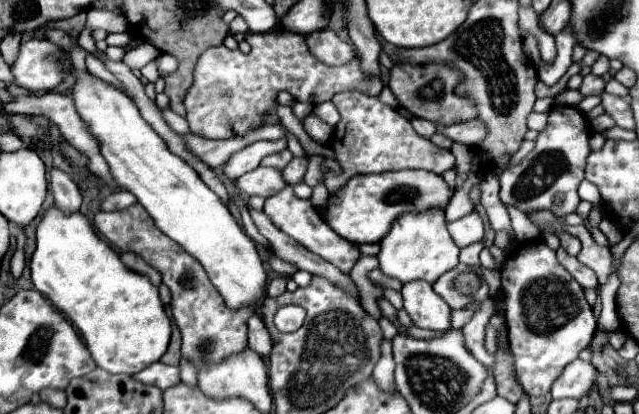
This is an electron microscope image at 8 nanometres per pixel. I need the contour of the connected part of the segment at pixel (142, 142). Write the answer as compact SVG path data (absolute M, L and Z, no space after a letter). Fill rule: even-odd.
M70 67L68 75L76 77L72 87L76 111L98 139L100 155L106 159L112 179L138 199L164 235L202 263L230 309L244 305L260 307L266 289L266 271L254 241L238 227L220 197L182 157L166 147L164 139L142 119L136 103L126 93L86 69L78 71Z

